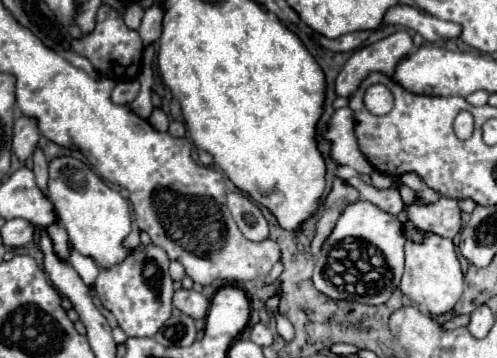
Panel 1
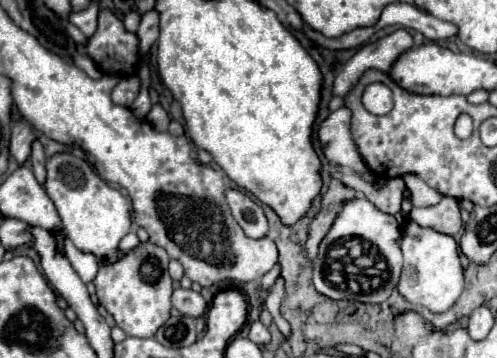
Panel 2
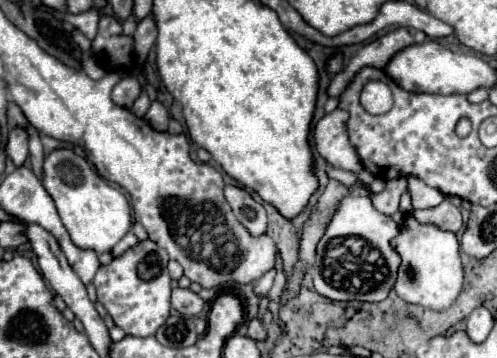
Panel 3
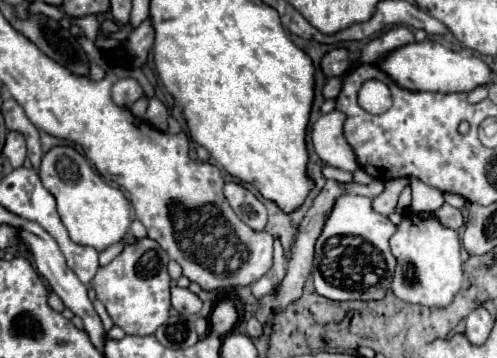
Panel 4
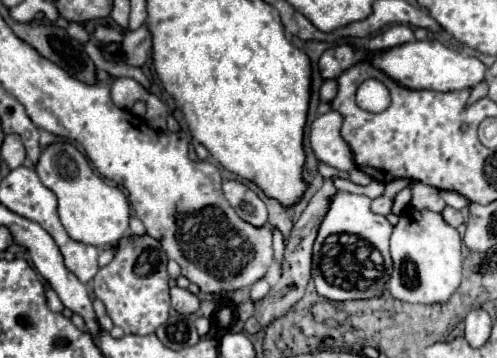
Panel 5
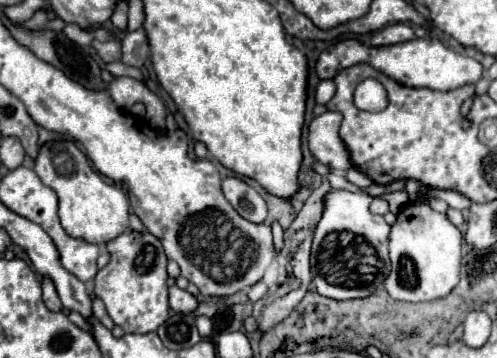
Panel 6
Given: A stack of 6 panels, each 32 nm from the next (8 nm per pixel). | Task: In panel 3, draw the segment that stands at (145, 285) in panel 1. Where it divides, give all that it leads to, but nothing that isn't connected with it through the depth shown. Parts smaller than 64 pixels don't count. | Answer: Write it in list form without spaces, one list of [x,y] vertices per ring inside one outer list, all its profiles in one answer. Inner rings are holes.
[[[142,240],[136,246],[128,248],[122,256],[118,256],[116,260],[112,260],[108,266],[100,266],[92,284],[96,286],[96,294],[98,300],[104,304],[104,308],[108,310],[108,314],[112,316],[114,324],[120,326],[126,334],[130,336],[152,336],[170,316],[170,290],[172,290],[172,280],[168,276],[168,252],[164,252],[164,248],[160,248],[156,242],[152,240]]]

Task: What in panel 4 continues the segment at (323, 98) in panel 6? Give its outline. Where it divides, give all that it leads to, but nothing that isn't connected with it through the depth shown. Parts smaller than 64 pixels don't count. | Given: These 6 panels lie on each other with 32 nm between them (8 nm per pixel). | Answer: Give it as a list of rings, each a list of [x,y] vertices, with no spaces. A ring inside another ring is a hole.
[[[330,78],[330,80],[324,84],[324,88],[322,88],[322,96],[324,96],[326,100],[336,98],[338,92],[340,92],[340,78]]]

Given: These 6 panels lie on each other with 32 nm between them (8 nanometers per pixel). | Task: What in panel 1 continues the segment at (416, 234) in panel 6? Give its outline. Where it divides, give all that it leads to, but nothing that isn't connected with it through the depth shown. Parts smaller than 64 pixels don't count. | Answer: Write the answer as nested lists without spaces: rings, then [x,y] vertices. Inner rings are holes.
[[[424,232],[422,242],[414,242],[412,238],[406,240],[404,258],[406,258],[406,266],[400,280],[400,292],[420,308],[428,310],[430,314],[444,314],[452,310],[464,286],[464,276],[454,242],[434,232]]]

